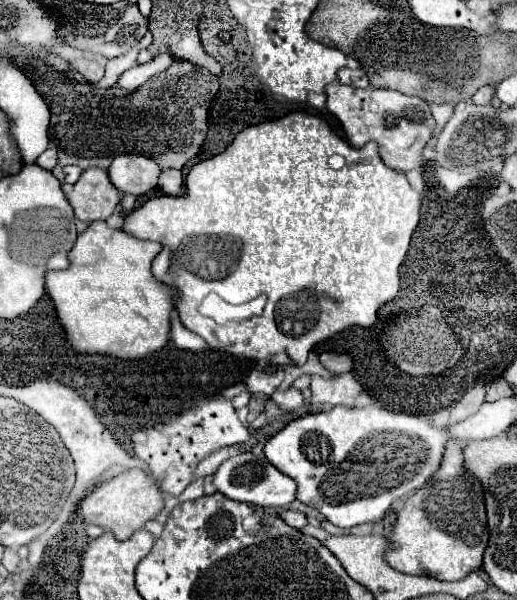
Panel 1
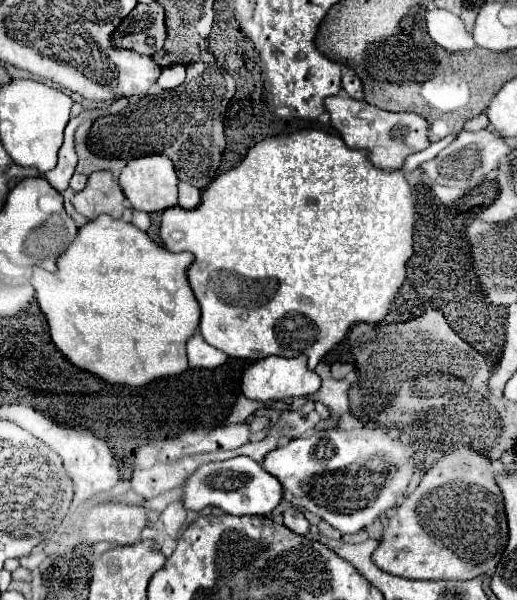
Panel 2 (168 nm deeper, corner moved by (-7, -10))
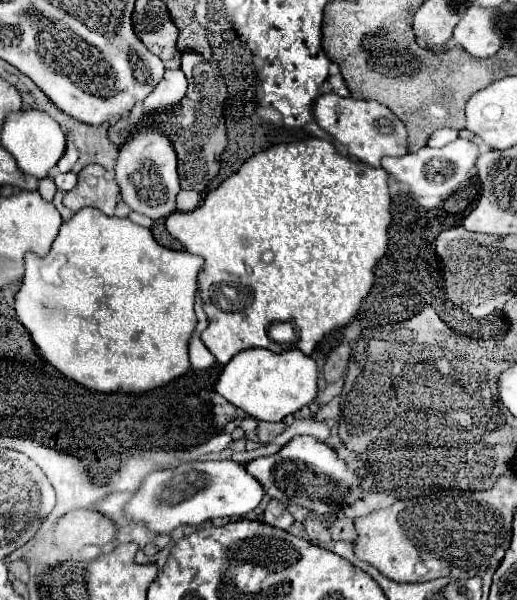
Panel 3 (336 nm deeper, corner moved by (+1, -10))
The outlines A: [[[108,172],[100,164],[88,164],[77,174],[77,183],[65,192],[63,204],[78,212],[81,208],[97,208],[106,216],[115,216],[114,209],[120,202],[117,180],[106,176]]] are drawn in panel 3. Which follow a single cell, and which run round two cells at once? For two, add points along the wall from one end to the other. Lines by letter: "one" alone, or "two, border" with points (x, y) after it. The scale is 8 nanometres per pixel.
A: one

